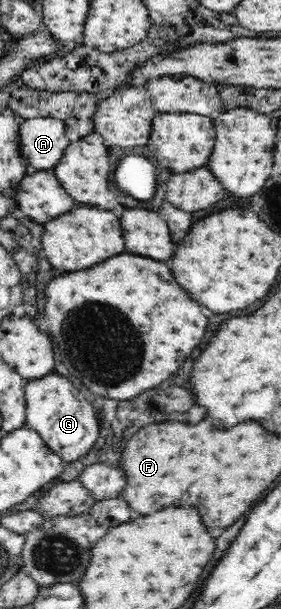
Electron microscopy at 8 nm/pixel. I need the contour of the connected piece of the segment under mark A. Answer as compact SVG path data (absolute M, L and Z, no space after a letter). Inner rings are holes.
M29 118L19 127L19 155L38 171L55 168L69 146L62 120L57 118Z

